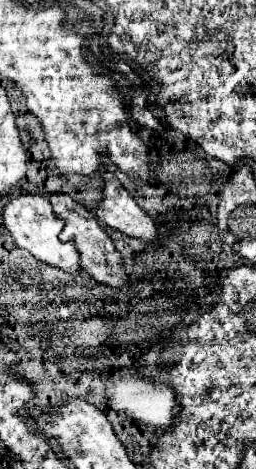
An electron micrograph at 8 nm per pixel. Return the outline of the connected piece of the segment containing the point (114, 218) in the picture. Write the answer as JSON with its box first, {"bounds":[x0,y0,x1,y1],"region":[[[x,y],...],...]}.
{"bounds":[95,177,157,241],"region":[[[117,177],[103,183],[103,199],[97,205],[95,215],[101,223],[129,237],[137,237],[141,241],[157,239],[157,223],[141,207],[137,207]]]}

